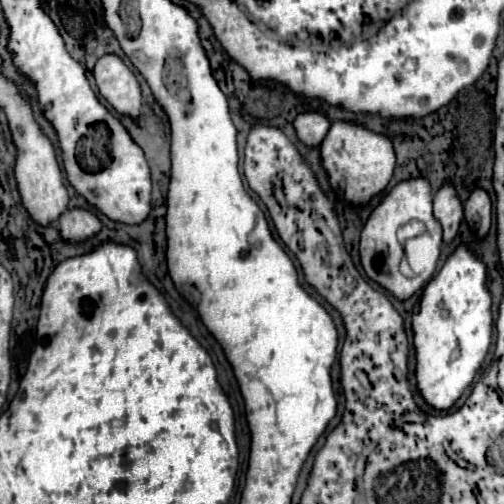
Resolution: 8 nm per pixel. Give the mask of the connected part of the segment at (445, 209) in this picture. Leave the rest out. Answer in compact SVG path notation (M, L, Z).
M445 183L437 191L437 195L433 199L433 215L443 227L443 243L449 245L453 241L453 237L457 235L459 223L463 219L463 205L461 205L455 189L449 183Z

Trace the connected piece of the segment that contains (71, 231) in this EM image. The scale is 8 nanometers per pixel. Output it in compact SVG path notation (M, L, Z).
M73 209L73 211L67 211L61 215L57 229L59 229L63 241L81 243L101 231L101 221L85 209Z

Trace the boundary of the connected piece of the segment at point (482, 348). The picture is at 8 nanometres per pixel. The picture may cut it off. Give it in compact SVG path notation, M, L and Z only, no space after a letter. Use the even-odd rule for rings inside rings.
M459 245L445 261L441 271L425 285L419 311L413 313L413 347L415 347L415 379L417 389L433 409L449 409L461 393L471 385L491 345L491 295L485 285L485 265L467 247ZM445 301L449 319L439 315L437 303Z

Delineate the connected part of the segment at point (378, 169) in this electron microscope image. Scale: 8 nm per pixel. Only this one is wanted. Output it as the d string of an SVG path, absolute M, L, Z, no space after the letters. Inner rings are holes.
M335 121L321 143L321 161L329 175L329 183L345 183L345 203L361 207L367 205L377 193L381 193L391 181L395 153L387 137L375 135L359 125Z

